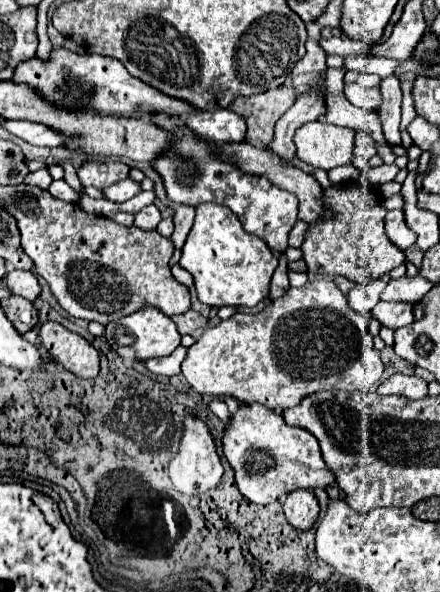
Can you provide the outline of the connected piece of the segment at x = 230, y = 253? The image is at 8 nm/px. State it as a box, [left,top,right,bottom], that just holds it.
[178,204,278,306]

